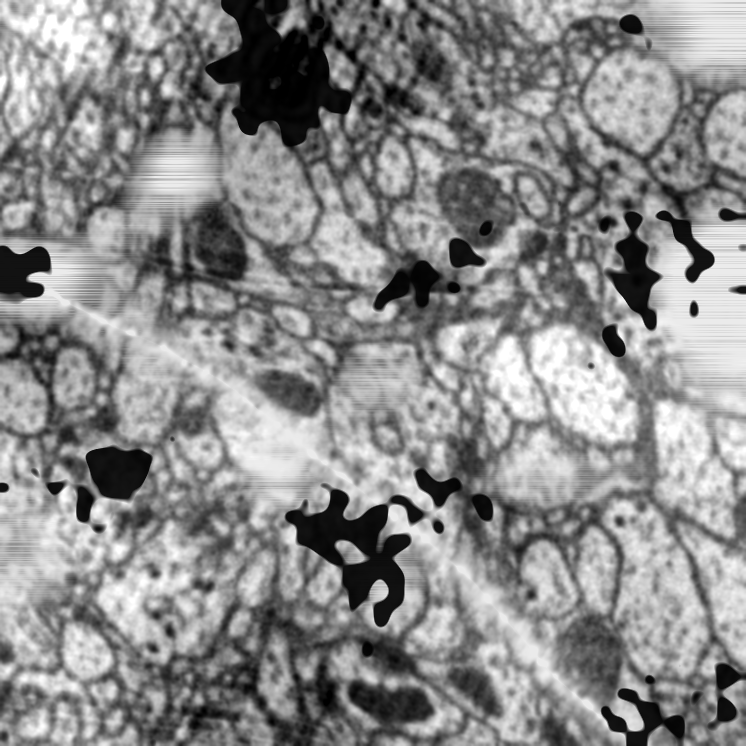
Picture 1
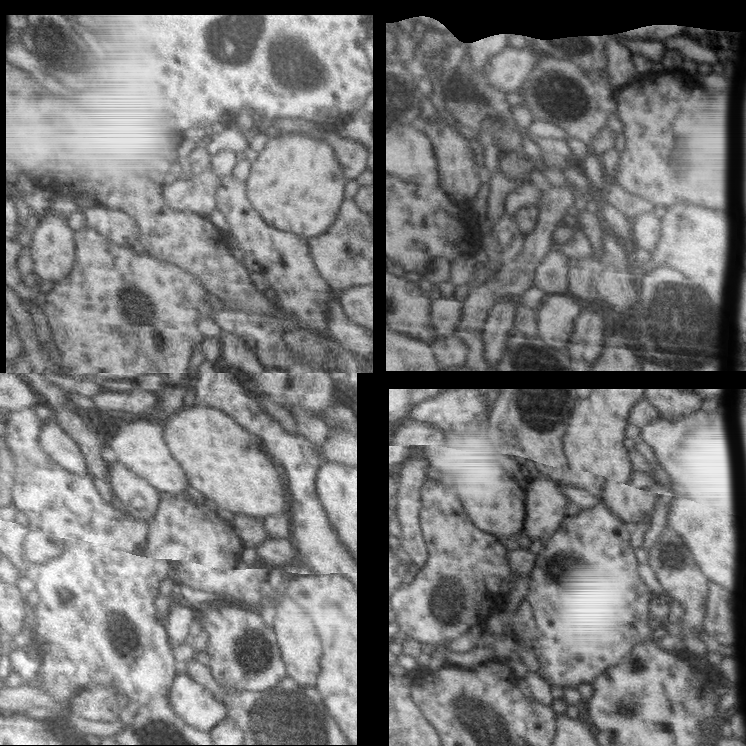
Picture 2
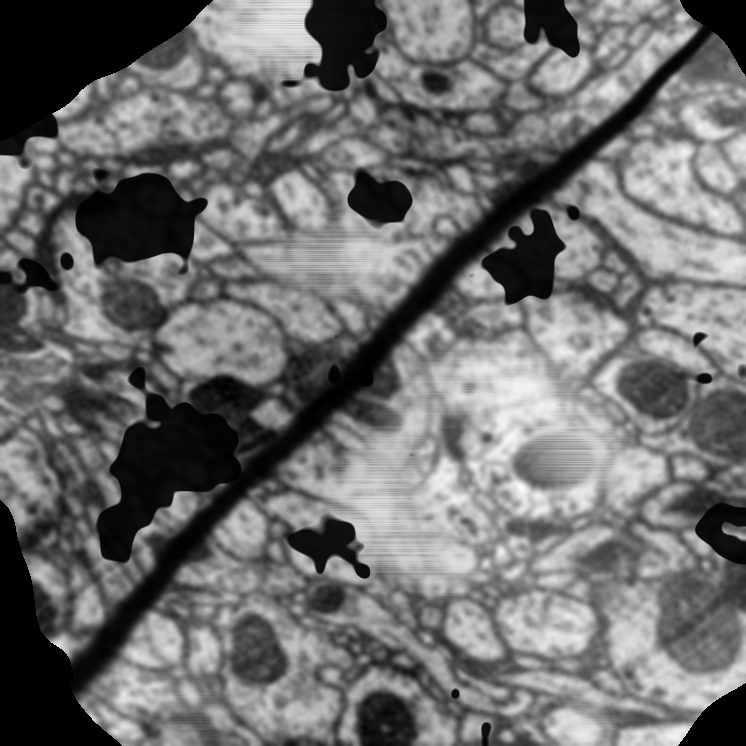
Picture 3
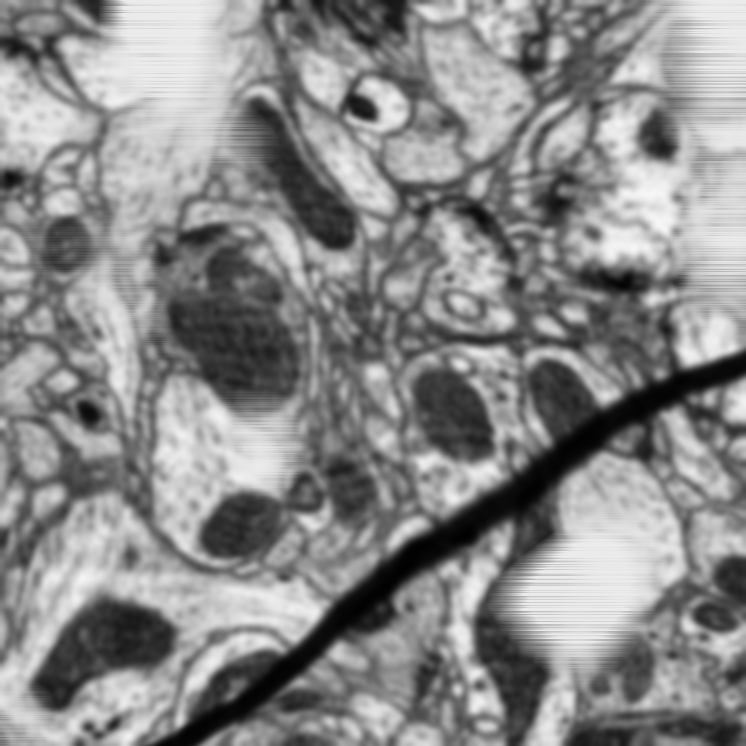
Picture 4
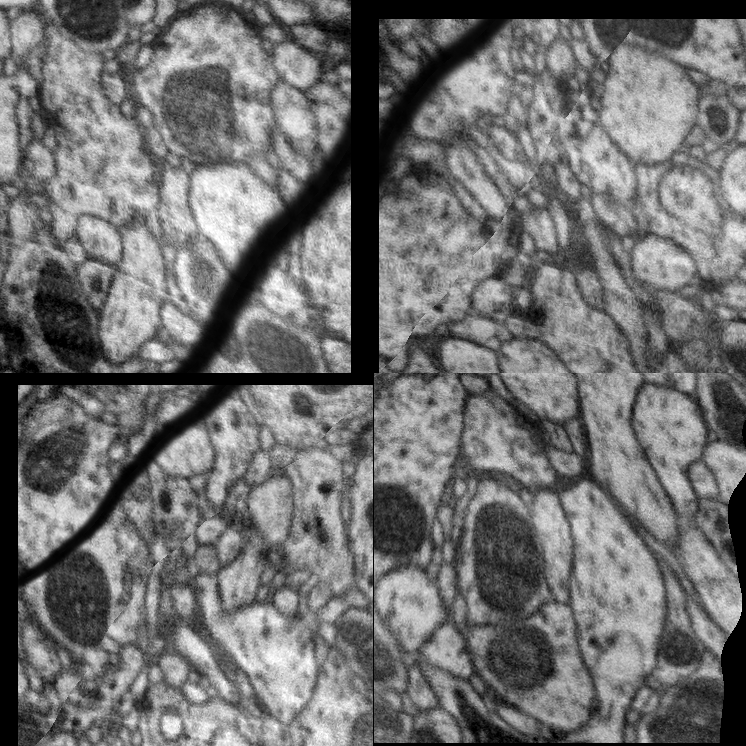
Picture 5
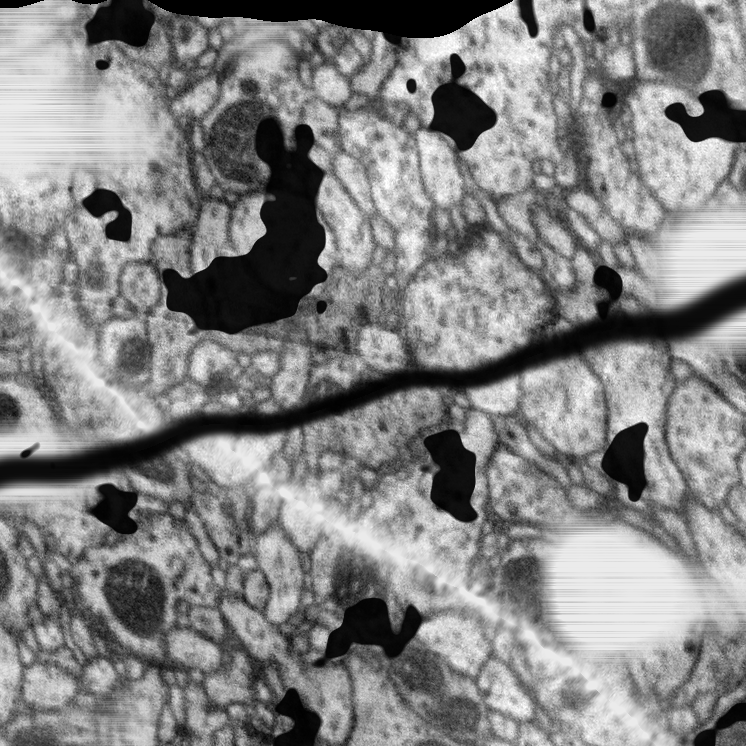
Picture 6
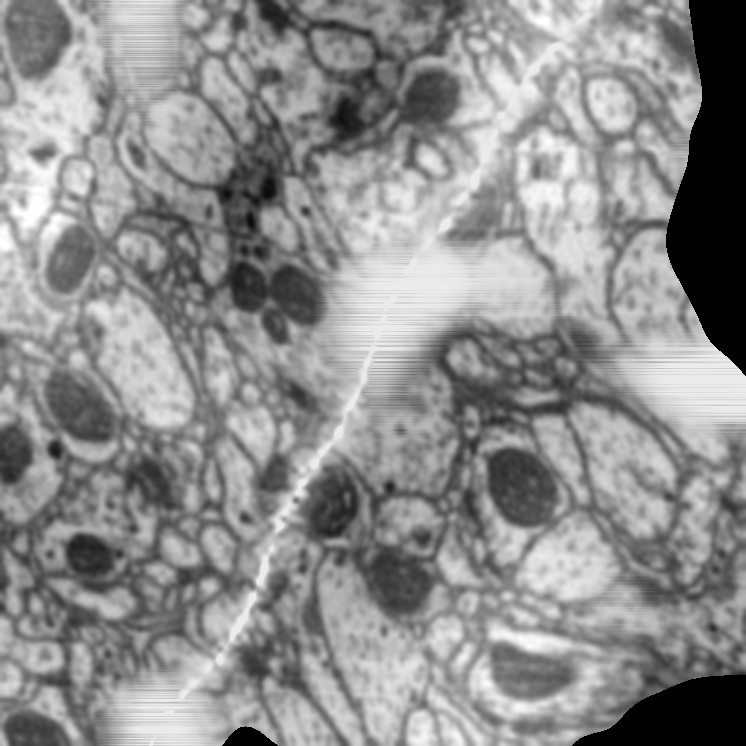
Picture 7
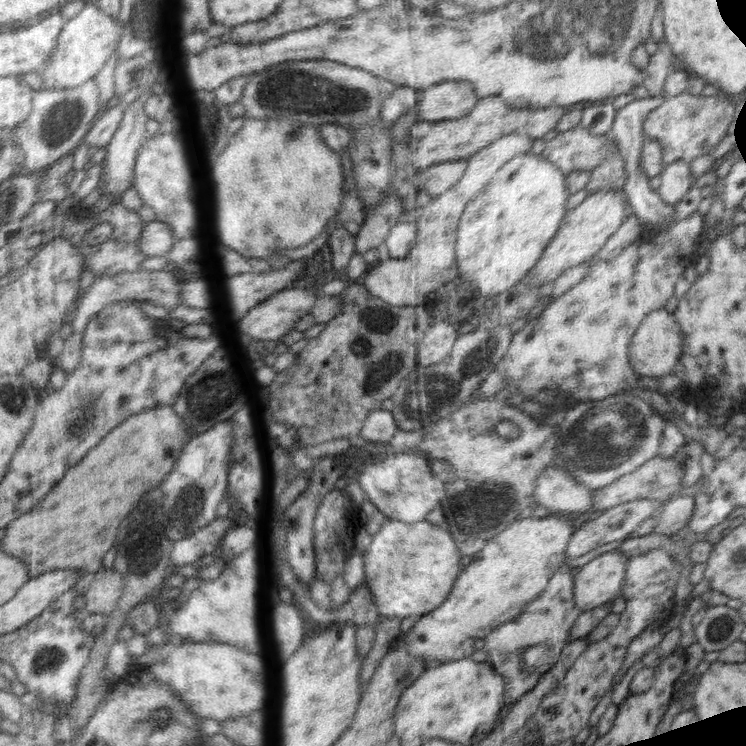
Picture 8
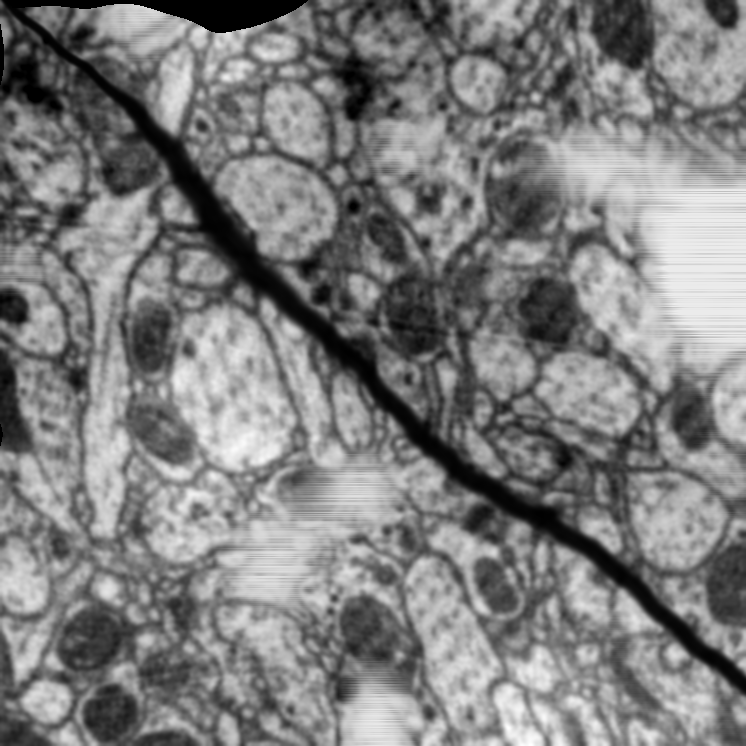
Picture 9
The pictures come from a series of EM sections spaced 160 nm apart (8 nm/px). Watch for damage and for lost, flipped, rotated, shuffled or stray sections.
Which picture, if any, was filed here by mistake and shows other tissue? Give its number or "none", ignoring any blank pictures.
4

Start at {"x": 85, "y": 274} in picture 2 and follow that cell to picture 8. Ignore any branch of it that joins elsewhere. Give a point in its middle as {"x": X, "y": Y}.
{"x": 465, "y": 441}

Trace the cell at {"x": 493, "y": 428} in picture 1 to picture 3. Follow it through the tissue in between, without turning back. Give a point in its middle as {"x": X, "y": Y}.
{"x": 496, "y": 316}

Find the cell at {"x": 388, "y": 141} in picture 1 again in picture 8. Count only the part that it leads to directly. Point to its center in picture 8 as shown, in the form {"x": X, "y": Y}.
{"x": 657, "y": 344}

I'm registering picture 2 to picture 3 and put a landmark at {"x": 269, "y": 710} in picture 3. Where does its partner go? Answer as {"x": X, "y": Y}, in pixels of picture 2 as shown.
{"x": 544, "y": 614}

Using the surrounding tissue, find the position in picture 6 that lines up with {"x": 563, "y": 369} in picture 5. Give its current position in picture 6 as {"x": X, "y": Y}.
{"x": 588, "y": 372}

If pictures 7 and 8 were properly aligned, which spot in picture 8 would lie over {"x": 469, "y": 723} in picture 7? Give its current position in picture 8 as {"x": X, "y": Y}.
{"x": 4, "y": 641}

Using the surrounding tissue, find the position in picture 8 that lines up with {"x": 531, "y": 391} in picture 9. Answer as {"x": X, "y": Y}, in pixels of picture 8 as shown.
{"x": 391, "y": 511}

